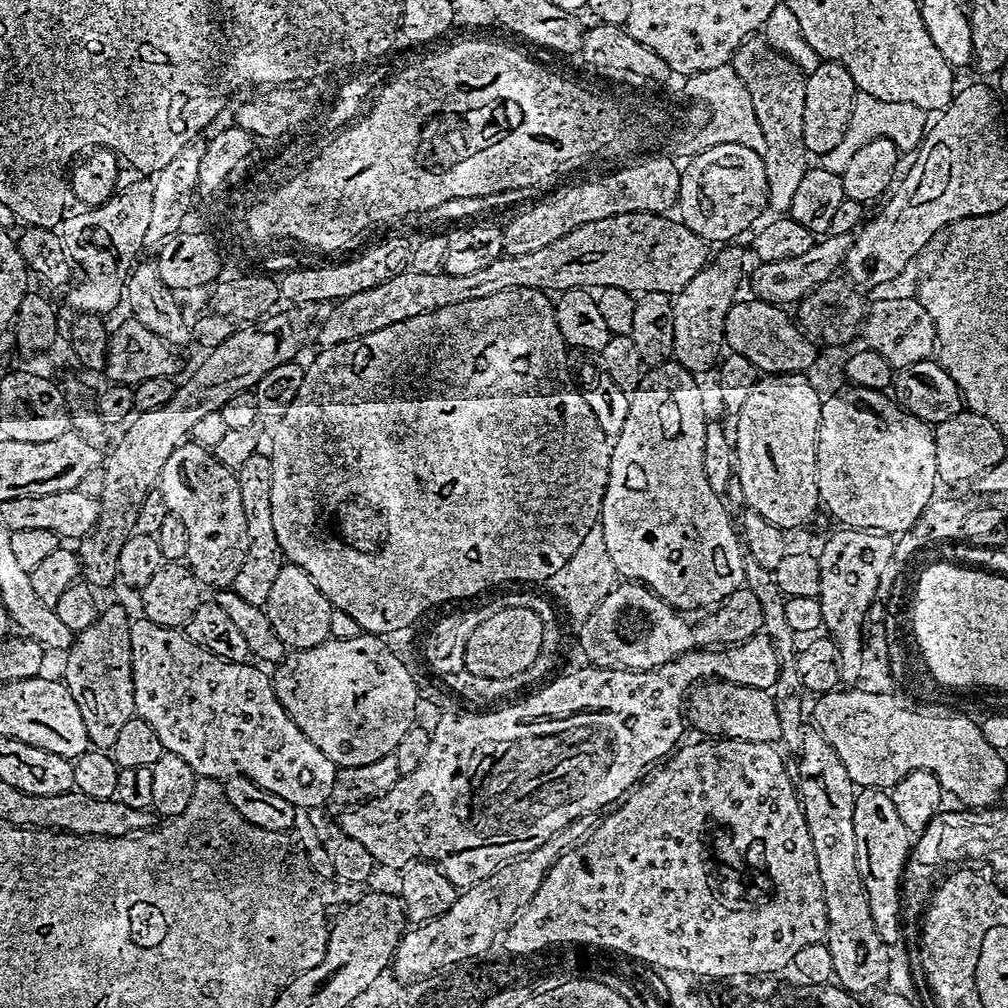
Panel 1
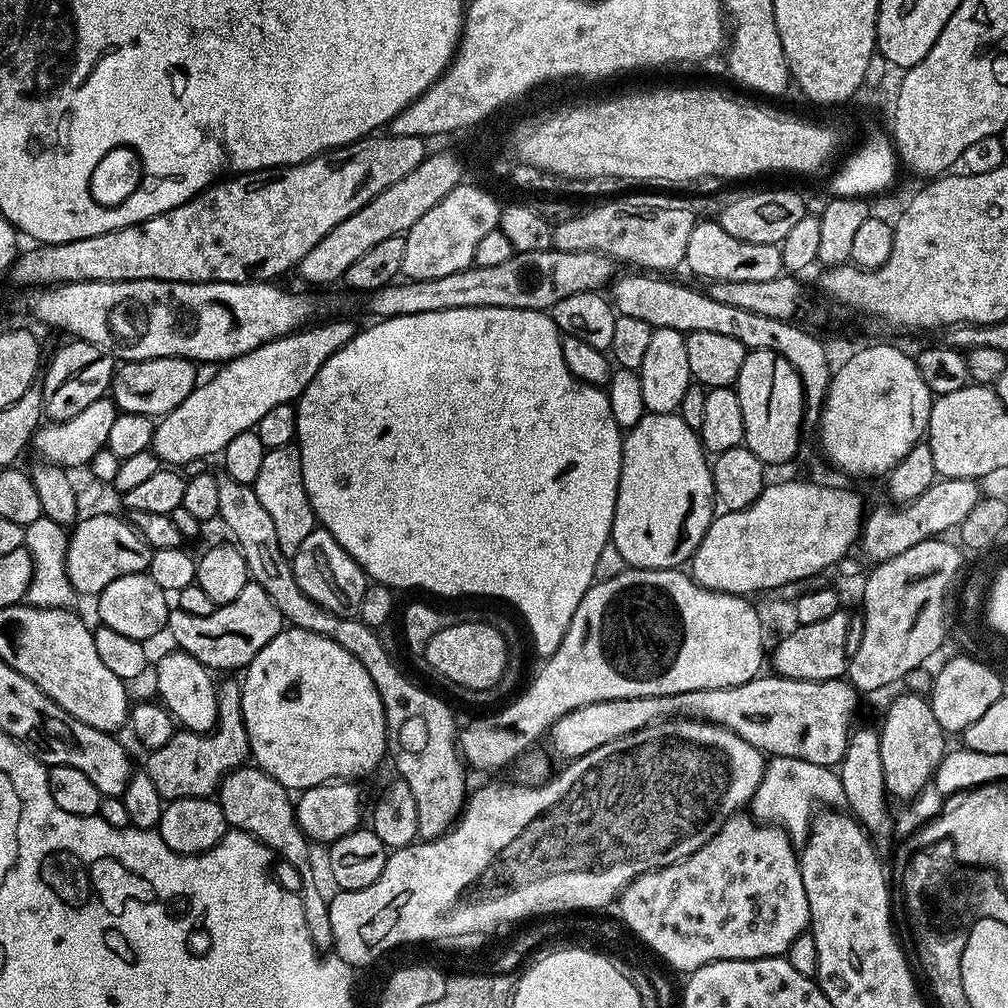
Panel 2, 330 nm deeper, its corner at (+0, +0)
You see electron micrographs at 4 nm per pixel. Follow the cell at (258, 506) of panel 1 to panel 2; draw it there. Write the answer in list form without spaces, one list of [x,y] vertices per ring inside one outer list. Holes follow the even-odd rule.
[[[295,443],[269,448],[262,458],[258,478],[251,484],[258,494],[258,502],[266,506],[266,514],[270,514],[270,519],[274,522],[282,554],[290,558],[298,554],[298,546],[302,546],[302,542],[318,527],[316,515],[310,506],[310,498],[306,494],[306,486],[302,482],[303,465],[299,447]]]

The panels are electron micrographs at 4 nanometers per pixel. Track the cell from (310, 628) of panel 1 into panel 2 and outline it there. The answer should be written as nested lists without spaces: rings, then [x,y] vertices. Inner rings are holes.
[[[316,527],[302,542],[302,546],[298,546],[298,554],[290,559],[298,586],[302,586],[302,590],[314,602],[318,602],[318,606],[333,612],[335,616],[356,616],[359,613],[362,594],[370,580],[359,562],[337,542],[334,534]]]

